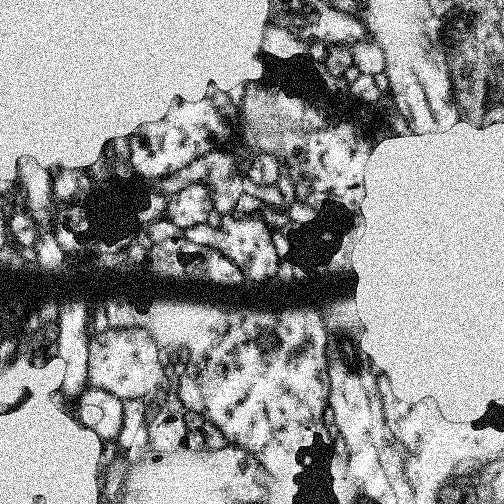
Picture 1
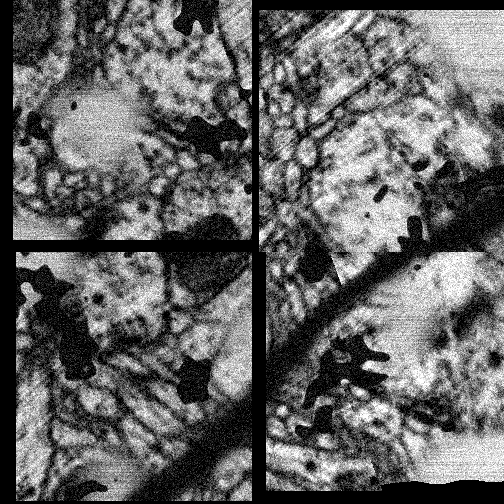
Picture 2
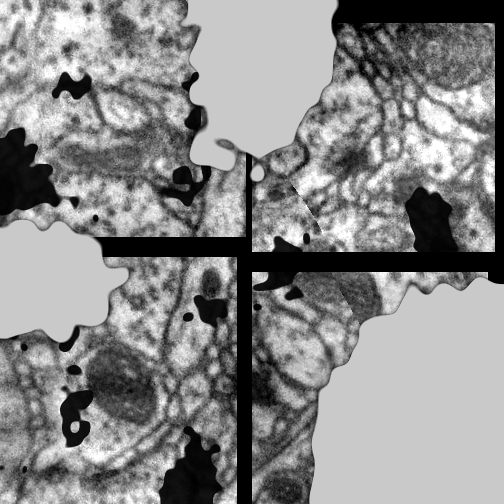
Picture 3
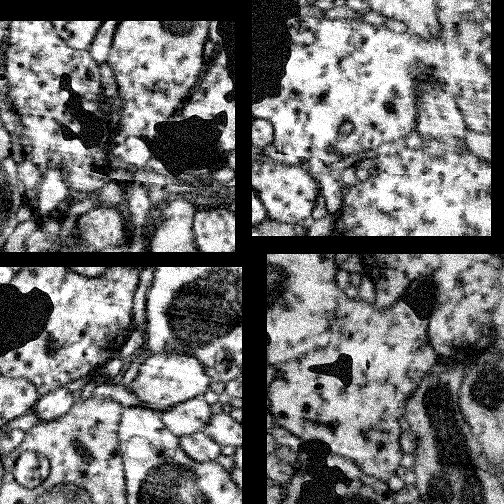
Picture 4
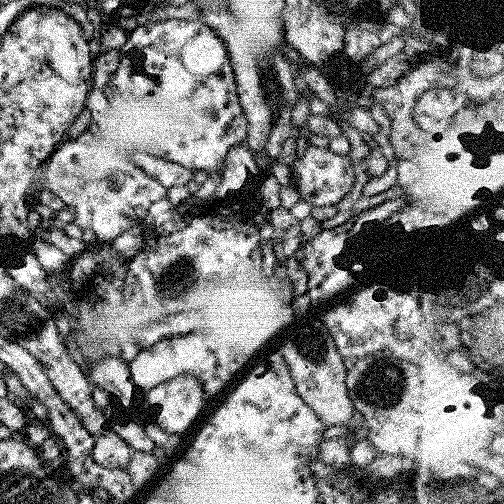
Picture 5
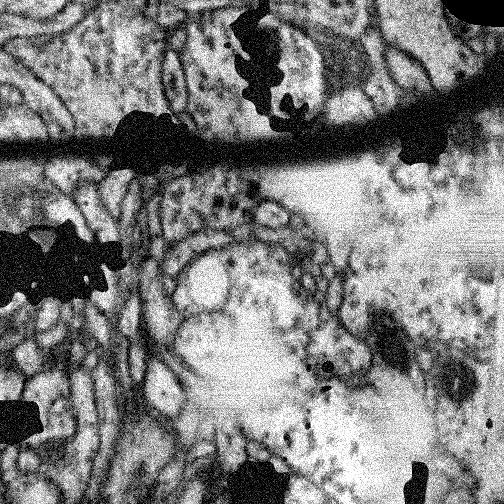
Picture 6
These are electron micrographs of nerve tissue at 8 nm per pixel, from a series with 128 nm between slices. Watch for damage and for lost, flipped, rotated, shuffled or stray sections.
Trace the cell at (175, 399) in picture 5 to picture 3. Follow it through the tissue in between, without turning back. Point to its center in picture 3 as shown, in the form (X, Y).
(292, 344)

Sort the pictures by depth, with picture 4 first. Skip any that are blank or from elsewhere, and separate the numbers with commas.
4, 1, 6, 5, 2, 3

